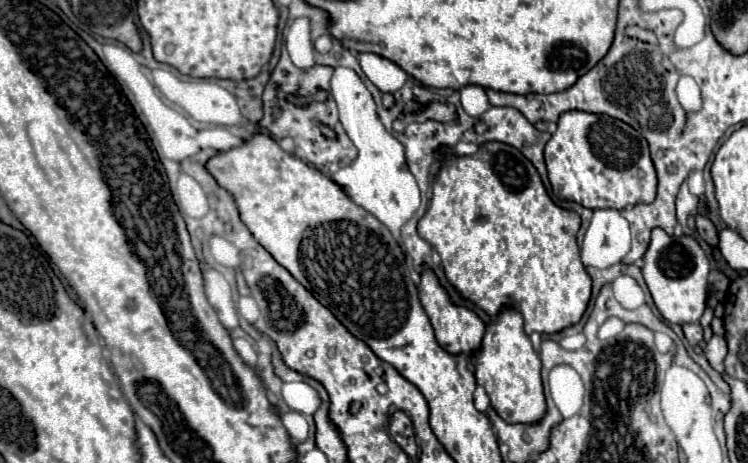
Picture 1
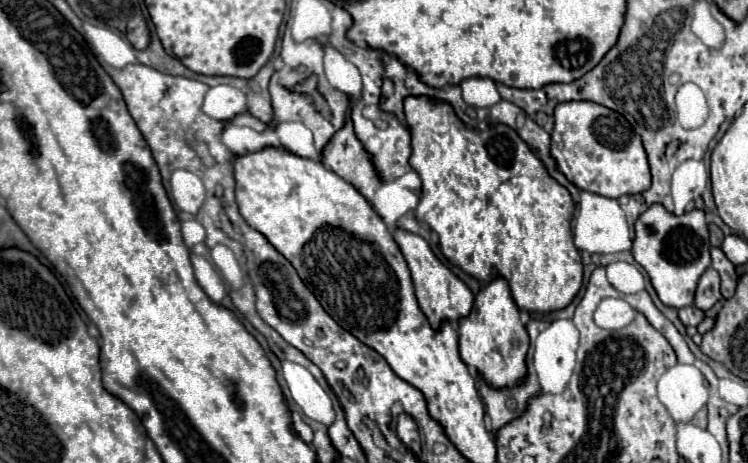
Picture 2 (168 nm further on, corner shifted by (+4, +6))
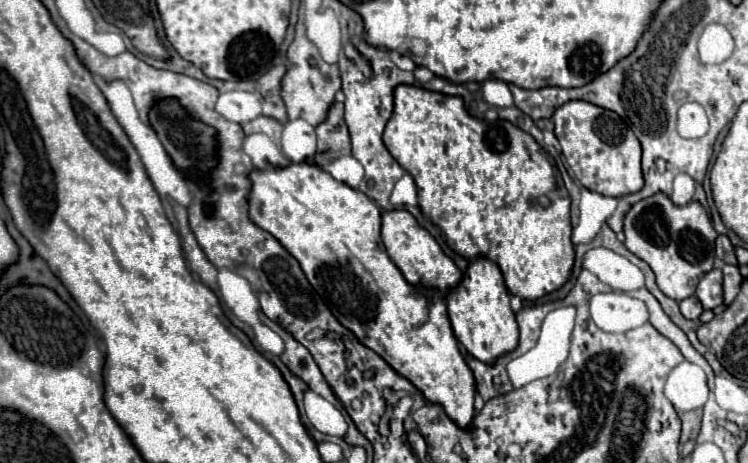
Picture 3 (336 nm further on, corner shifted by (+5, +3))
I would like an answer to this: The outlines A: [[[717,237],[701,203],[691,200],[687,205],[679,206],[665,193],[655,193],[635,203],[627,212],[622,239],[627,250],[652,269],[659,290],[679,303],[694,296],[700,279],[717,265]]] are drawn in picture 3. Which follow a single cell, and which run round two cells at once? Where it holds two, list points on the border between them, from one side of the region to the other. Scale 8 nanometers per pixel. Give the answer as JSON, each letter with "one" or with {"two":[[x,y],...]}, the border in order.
{"A":"one"}

